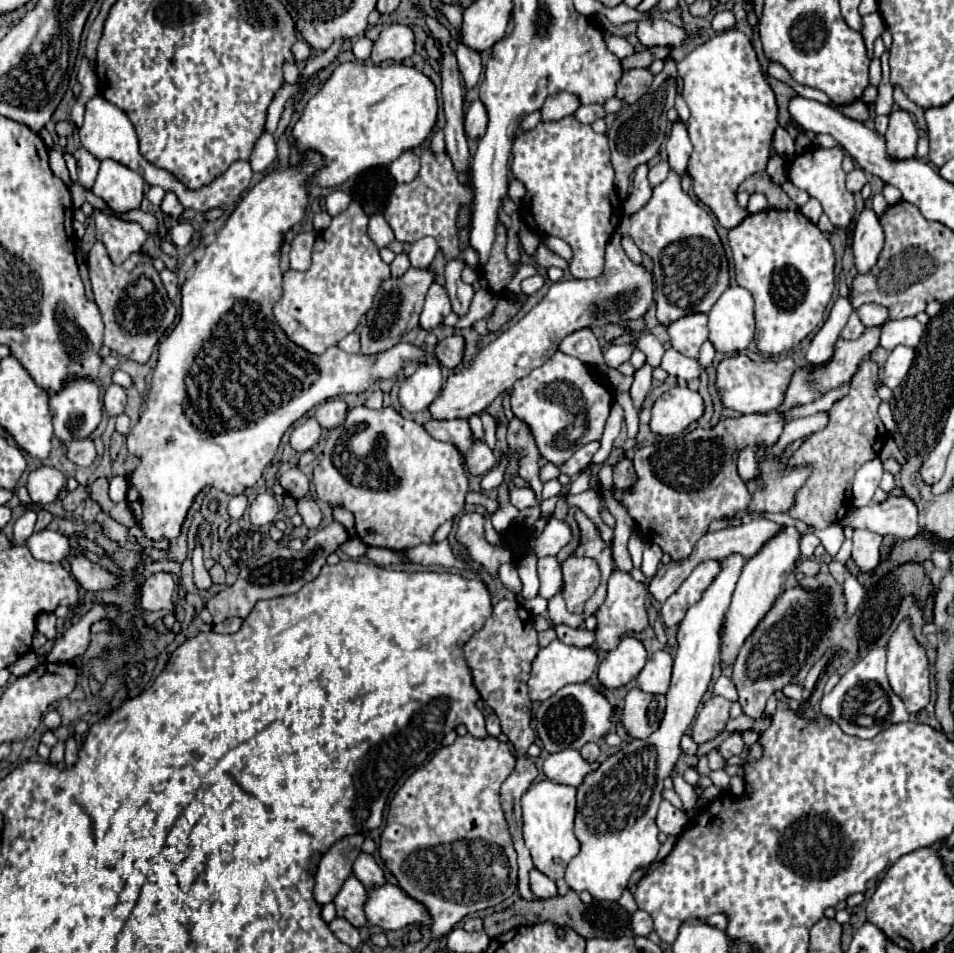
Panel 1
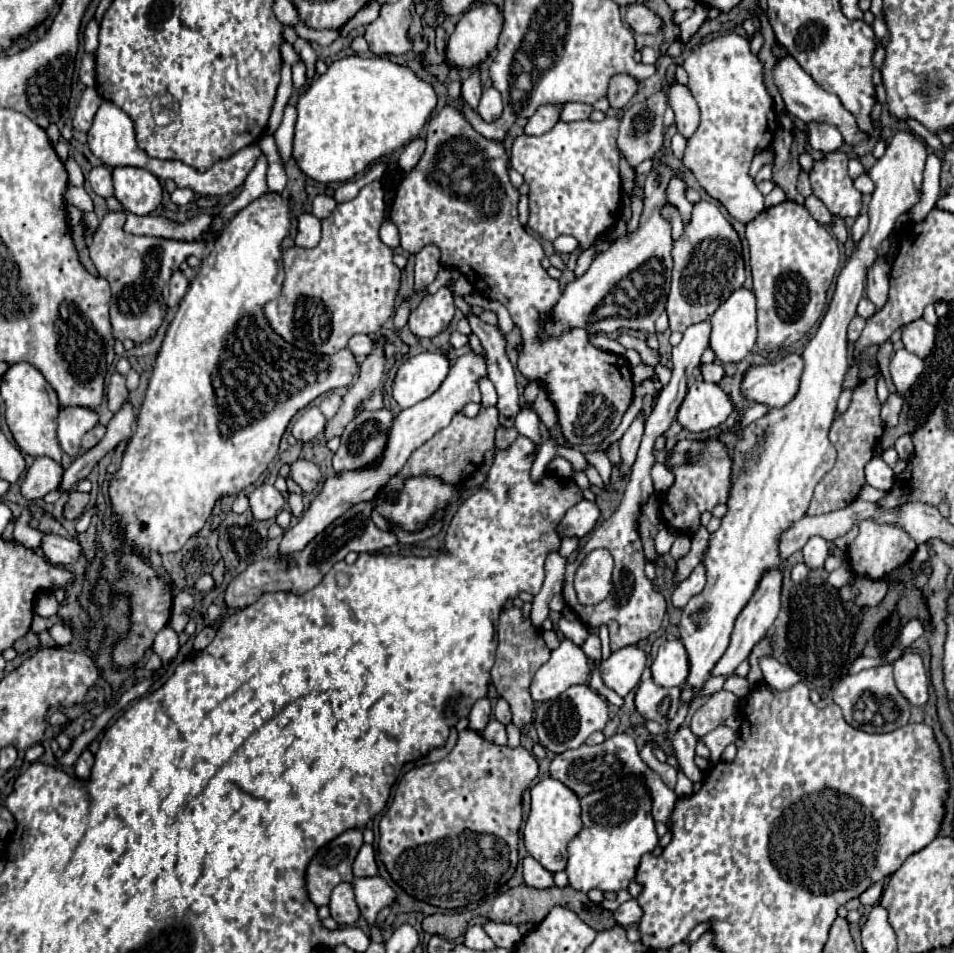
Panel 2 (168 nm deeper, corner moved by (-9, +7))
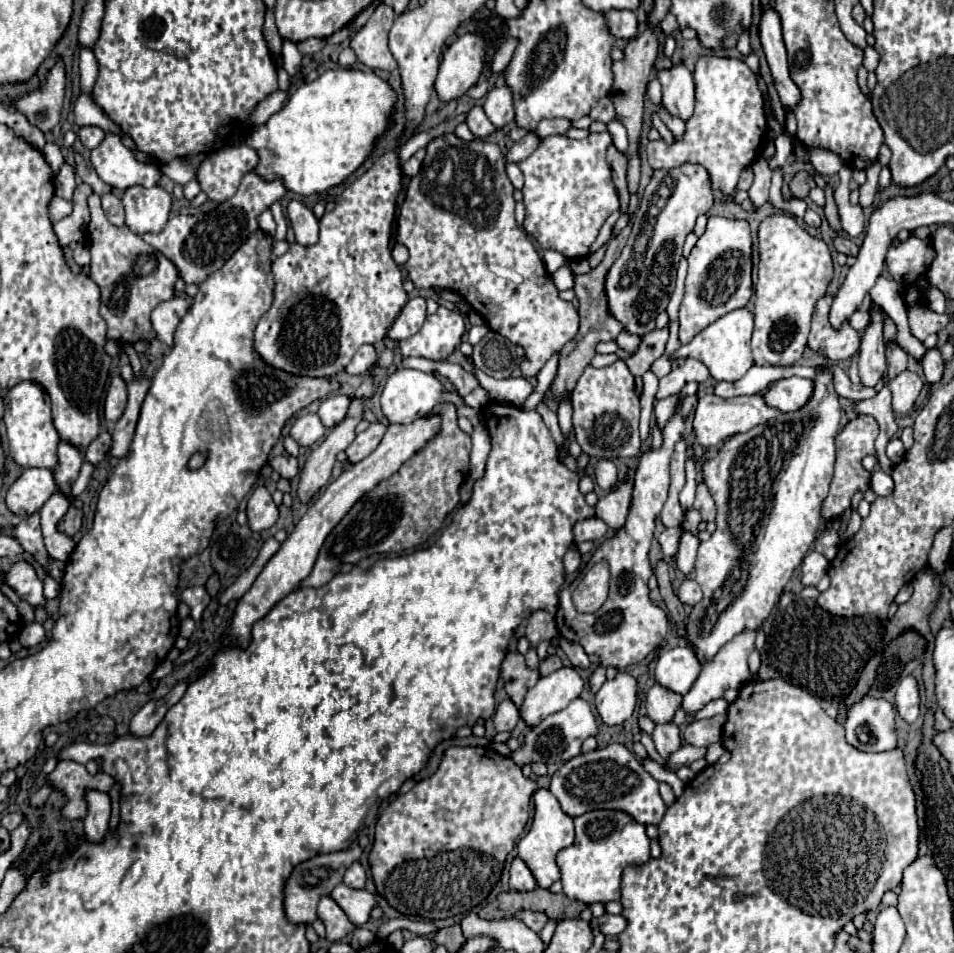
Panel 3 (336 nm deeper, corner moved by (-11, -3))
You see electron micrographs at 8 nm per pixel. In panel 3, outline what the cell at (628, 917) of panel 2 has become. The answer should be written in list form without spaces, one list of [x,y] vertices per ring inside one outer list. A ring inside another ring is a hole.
[[[603,915],[601,919],[593,919],[591,927],[599,927],[605,935],[619,935],[627,927],[627,919],[623,915]]]

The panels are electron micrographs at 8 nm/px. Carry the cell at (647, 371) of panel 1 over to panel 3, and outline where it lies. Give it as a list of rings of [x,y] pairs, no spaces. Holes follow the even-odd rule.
[[[627,479],[621,481],[621,485],[617,485],[617,489],[609,491],[605,497],[599,499],[599,503],[595,505],[595,515],[599,519],[603,519],[609,527],[613,527],[615,531],[621,529],[627,519],[631,491],[633,491],[633,483]]]

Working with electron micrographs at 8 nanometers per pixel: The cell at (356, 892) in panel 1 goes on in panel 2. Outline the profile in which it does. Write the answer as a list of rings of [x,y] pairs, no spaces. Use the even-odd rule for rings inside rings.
[[[341,883],[331,891],[329,911],[331,911],[331,917],[341,927],[349,927],[359,919],[359,909],[357,909],[357,903],[353,897],[353,885],[351,883]]]

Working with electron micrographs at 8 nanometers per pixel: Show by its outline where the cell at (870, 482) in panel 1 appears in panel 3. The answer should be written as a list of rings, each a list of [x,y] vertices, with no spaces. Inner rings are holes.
[[[877,469],[871,475],[871,489],[875,491],[875,495],[887,497],[893,493],[893,479],[887,473],[883,473],[881,469]]]

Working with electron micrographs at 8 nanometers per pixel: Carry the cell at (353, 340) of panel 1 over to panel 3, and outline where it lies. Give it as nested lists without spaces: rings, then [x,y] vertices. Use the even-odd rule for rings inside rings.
[[[361,345],[357,349],[357,353],[353,355],[351,363],[347,365],[347,373],[351,373],[351,375],[365,373],[367,369],[375,367],[375,363],[377,363],[377,353],[375,353],[373,345]]]

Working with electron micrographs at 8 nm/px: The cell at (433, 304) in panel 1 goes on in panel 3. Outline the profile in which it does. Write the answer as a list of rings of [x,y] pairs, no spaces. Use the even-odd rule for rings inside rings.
[[[439,307],[435,315],[429,315],[413,337],[399,343],[403,357],[425,357],[441,361],[453,353],[465,333],[465,321],[457,311]]]

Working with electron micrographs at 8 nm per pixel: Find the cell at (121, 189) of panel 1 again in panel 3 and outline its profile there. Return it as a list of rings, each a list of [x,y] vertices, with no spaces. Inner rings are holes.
[[[155,185],[151,189],[129,187],[123,193],[123,205],[125,205],[125,223],[131,231],[135,231],[135,233],[147,233],[147,231],[157,233],[167,223],[167,217],[171,211],[171,195],[165,189],[161,189],[159,185]]]

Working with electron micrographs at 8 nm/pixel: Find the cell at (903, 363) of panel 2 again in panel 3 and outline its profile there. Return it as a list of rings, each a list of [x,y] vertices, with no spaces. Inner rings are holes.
[[[903,371],[891,381],[889,387],[893,393],[893,411],[907,415],[913,411],[915,399],[923,387],[923,379],[913,371]]]

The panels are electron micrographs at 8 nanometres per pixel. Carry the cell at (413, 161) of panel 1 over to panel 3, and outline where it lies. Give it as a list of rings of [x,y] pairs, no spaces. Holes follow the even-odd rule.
[[[419,149],[407,163],[403,163],[403,173],[407,177],[415,177],[419,167],[421,167],[421,163],[423,163],[423,157],[425,157],[425,149]]]

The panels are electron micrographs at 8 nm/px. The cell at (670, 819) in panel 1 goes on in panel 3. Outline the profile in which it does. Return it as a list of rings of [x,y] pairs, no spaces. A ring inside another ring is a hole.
[[[611,743],[605,749],[577,755],[563,763],[551,777],[551,793],[559,799],[563,811],[579,817],[593,809],[627,811],[643,825],[659,825],[667,805],[659,795],[659,783],[643,769],[641,761],[621,743]]]

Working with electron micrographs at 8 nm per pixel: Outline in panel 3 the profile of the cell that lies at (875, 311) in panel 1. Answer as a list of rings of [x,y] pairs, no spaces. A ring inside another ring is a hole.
[[[855,311],[853,317],[851,317],[851,321],[849,321],[849,325],[853,329],[857,329],[857,331],[863,331],[867,323],[869,323],[869,311]]]

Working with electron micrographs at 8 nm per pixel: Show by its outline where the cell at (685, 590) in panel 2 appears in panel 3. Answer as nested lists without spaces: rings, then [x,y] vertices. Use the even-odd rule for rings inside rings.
[[[685,579],[683,581],[683,585],[679,587],[679,599],[681,599],[681,603],[687,603],[687,605],[697,605],[699,601],[701,601],[701,587],[693,581],[693,579]]]

